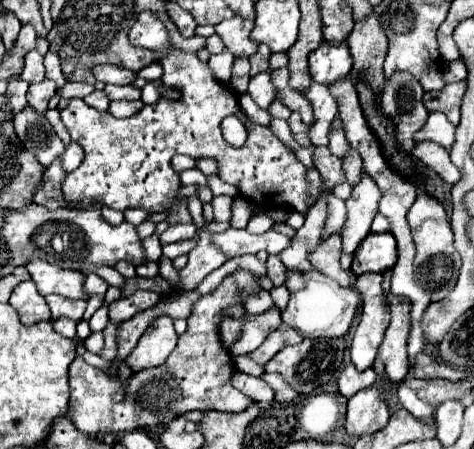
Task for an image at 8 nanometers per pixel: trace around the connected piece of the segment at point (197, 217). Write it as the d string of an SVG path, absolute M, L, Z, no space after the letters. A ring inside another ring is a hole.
M197 195L187 197L187 209L189 209L189 213L191 213L191 217L193 217L193 223L195 223L195 225L205 225L203 215L201 215L201 201L199 201L199 197L197 197Z

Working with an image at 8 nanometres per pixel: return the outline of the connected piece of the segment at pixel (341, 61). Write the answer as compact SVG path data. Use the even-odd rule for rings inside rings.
M323 41L309 55L309 71L317 83L331 85L333 81L345 77L353 67L353 59L349 55L347 43L327 43Z

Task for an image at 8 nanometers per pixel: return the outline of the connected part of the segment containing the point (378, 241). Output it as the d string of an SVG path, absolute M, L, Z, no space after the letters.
M369 233L357 247L351 271L359 277L363 273L385 273L397 263L395 237L391 233Z

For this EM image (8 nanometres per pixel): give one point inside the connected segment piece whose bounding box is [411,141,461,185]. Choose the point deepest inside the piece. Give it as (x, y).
(436, 157)

